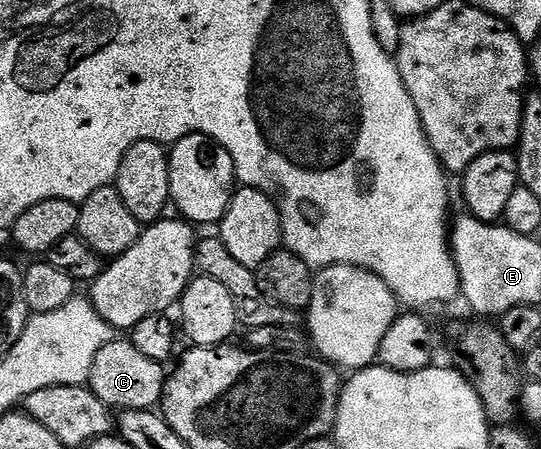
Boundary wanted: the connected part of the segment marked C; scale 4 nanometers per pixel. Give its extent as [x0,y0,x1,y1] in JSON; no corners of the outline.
[86,339,166,411]

